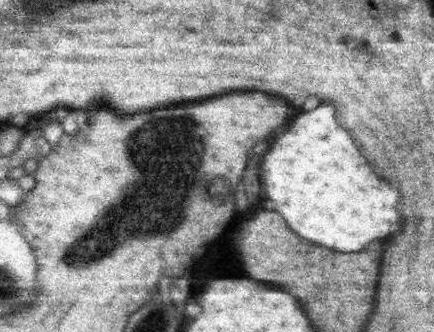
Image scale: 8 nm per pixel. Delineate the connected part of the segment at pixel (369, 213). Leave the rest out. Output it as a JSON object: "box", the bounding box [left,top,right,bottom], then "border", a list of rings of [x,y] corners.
{"box":[260,105,404,252],"border":[[[326,105],[300,112],[292,118],[286,130],[274,138],[260,166],[260,182],[264,184],[264,192],[268,194],[268,198],[274,202],[276,212],[292,230],[314,244],[334,248],[338,252],[360,252],[368,248],[374,238],[386,236],[388,232],[392,232],[394,224],[400,224],[404,220],[398,208],[402,196],[388,194],[390,180],[384,174],[378,174],[370,166],[370,160],[364,158],[358,148],[354,148],[348,132],[336,124]]]}

